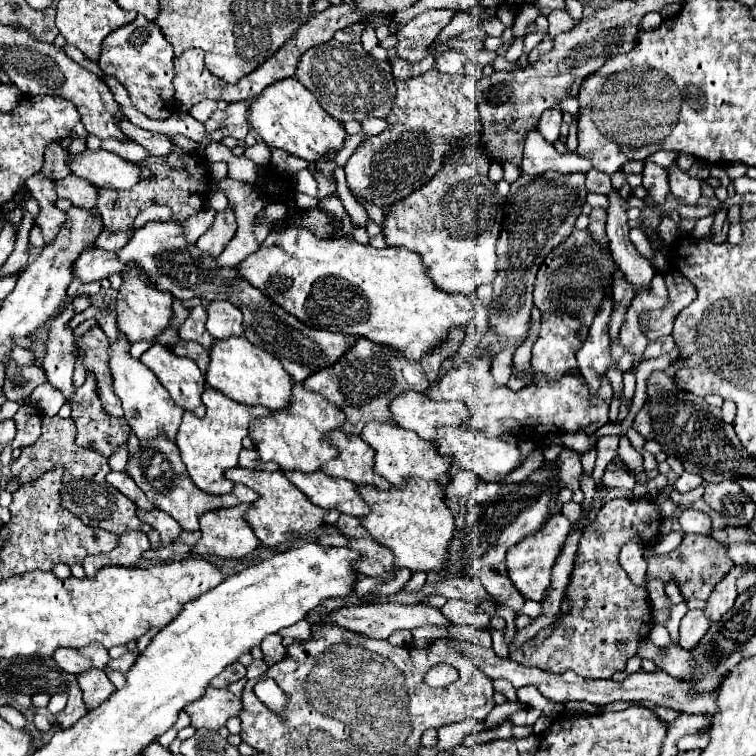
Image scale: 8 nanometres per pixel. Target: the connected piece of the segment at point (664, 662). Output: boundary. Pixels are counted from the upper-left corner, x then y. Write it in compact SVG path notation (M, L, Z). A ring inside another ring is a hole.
M670 642L668 646L664 646L660 650L664 650L664 654L654 658L654 664L658 670L672 674L674 678L686 678L686 680L692 678L690 674L694 672L694 664L692 664L688 650L680 648L676 642Z

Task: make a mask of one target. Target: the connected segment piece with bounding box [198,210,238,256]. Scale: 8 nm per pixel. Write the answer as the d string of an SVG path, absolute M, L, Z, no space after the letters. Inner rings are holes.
M222 210L216 214L214 224L198 238L202 240L202 250L210 252L212 256L220 256L220 252L226 248L226 244L234 238L236 234L236 218L234 210Z

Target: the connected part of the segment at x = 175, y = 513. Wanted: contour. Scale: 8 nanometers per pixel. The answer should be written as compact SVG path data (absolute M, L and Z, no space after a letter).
M152 438L152 442L140 442L140 450L136 454L130 454L126 462L126 474L142 488L142 492L148 496L148 500L158 508L170 514L184 530L196 532L198 530L198 518L200 514L216 508L228 508L236 504L250 504L258 498L254 490L250 490L244 484L234 484L232 492L224 496L212 496L206 492L200 492L194 482L188 478L186 466L180 460L180 450L174 442L168 442L168 438Z

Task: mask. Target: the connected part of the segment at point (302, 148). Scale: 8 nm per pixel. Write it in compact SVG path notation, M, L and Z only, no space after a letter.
M294 76L274 82L264 90L264 94L260 94L260 98L254 98L248 106L248 122L270 148L282 148L308 162L316 162L328 148L340 150L346 138L342 124L328 116L316 96L312 96L312 92Z

